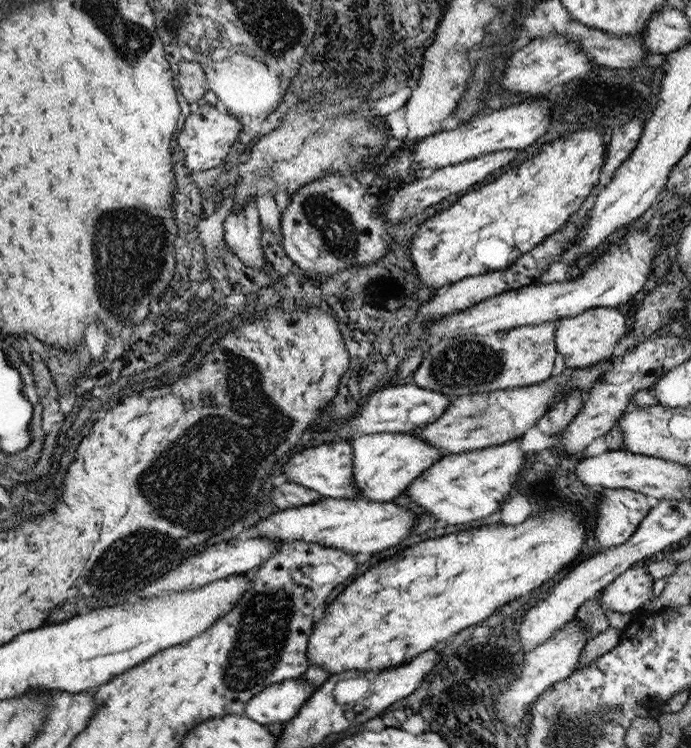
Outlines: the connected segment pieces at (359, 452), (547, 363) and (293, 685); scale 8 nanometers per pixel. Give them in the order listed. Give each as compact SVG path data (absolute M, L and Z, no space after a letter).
M414 432L380 433L356 437L351 444L354 486L361 493L361 500L393 502L402 495L412 481L424 470L439 462L444 456L431 445L419 440Z
M558 320L544 322L544 324L516 326L506 332L496 332L488 334L488 336L466 334L466 336L456 336L456 338L442 338L426 349L428 354L419 364L412 380L416 386L440 392L451 400L464 395L484 394L540 384L553 374L554 358L557 354L554 340L556 324L558 324Z
M302 677L271 684L246 703L243 715L264 726L285 723L316 689Z

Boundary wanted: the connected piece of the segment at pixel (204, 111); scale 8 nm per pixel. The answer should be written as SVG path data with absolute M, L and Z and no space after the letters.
M203 103L195 113L190 113L178 136L178 150L184 154L184 166L192 172L202 172L210 168L218 168L229 151L235 150L237 138L242 132L242 124L230 112L219 110L218 104Z

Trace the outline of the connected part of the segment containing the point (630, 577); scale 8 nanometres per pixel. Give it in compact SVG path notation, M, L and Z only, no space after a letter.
M646 565L631 567L603 589L600 594L601 607L620 614L639 611L652 600L654 584Z

